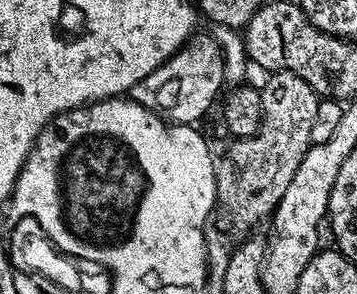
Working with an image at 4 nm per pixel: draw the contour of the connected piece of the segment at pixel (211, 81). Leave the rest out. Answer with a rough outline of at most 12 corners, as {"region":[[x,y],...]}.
{"region":[[197,33],[130,92],[196,124],[225,89],[224,54]]}

